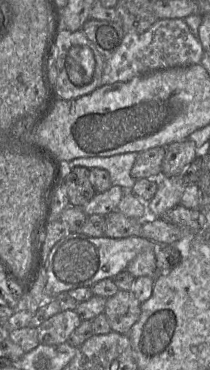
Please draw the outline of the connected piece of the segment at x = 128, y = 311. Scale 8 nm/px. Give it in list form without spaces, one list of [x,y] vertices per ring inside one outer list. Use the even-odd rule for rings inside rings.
[[[119,290],[108,298],[104,314],[111,330],[128,335],[140,317],[141,304],[132,291]]]

